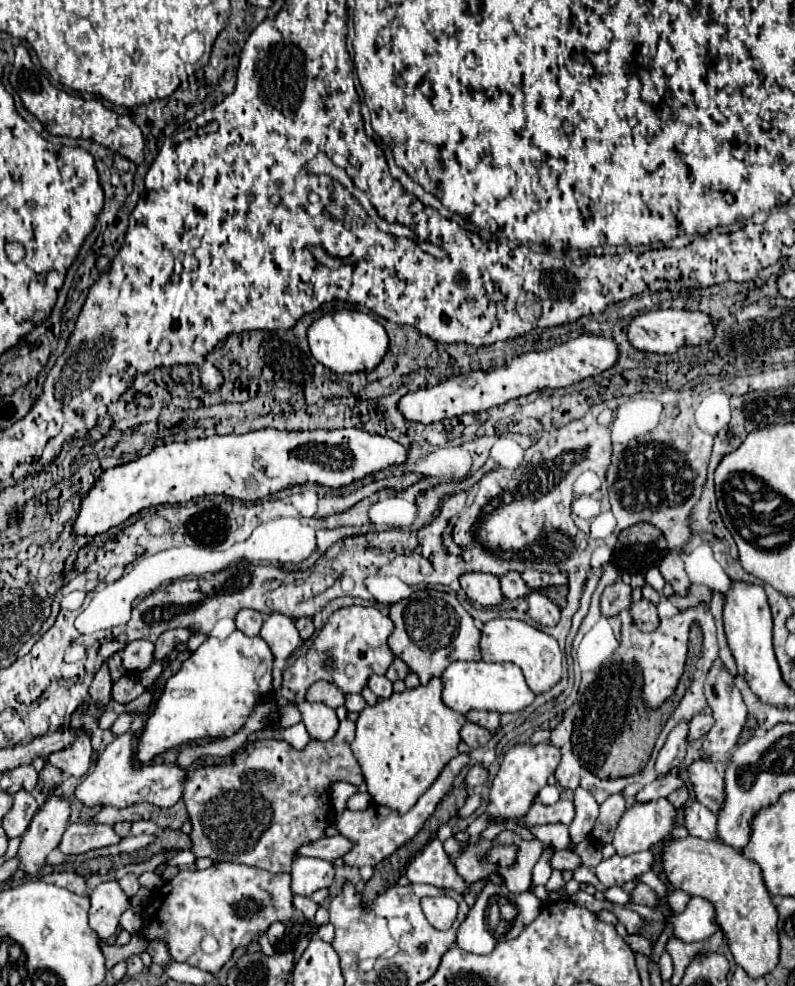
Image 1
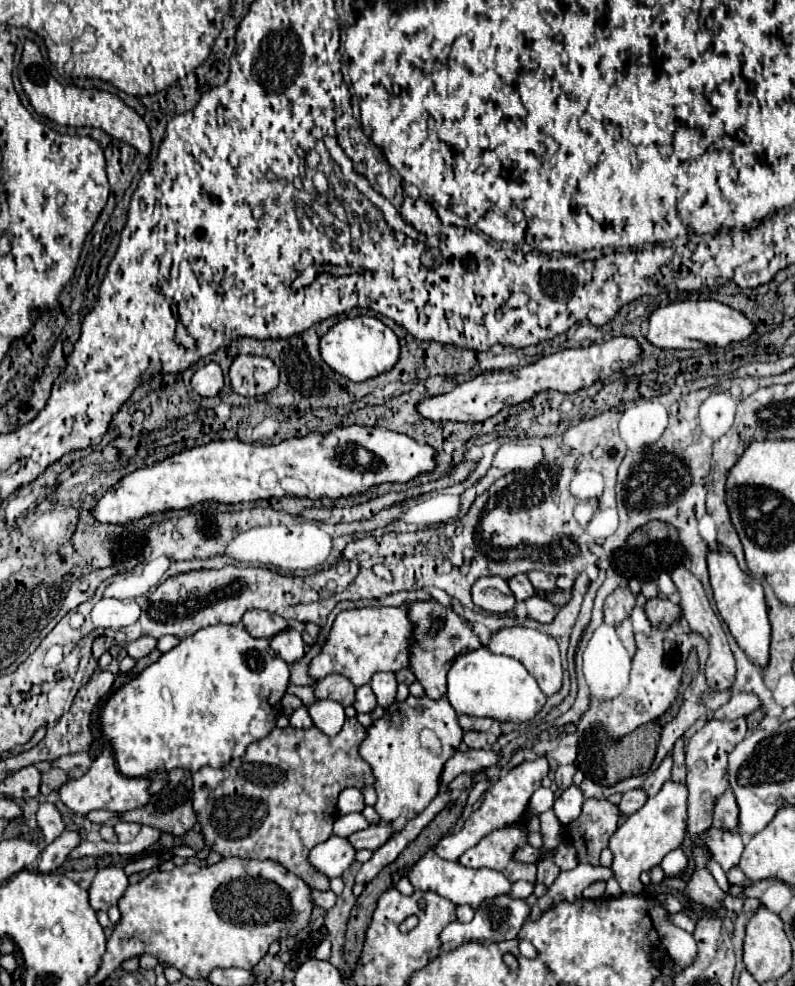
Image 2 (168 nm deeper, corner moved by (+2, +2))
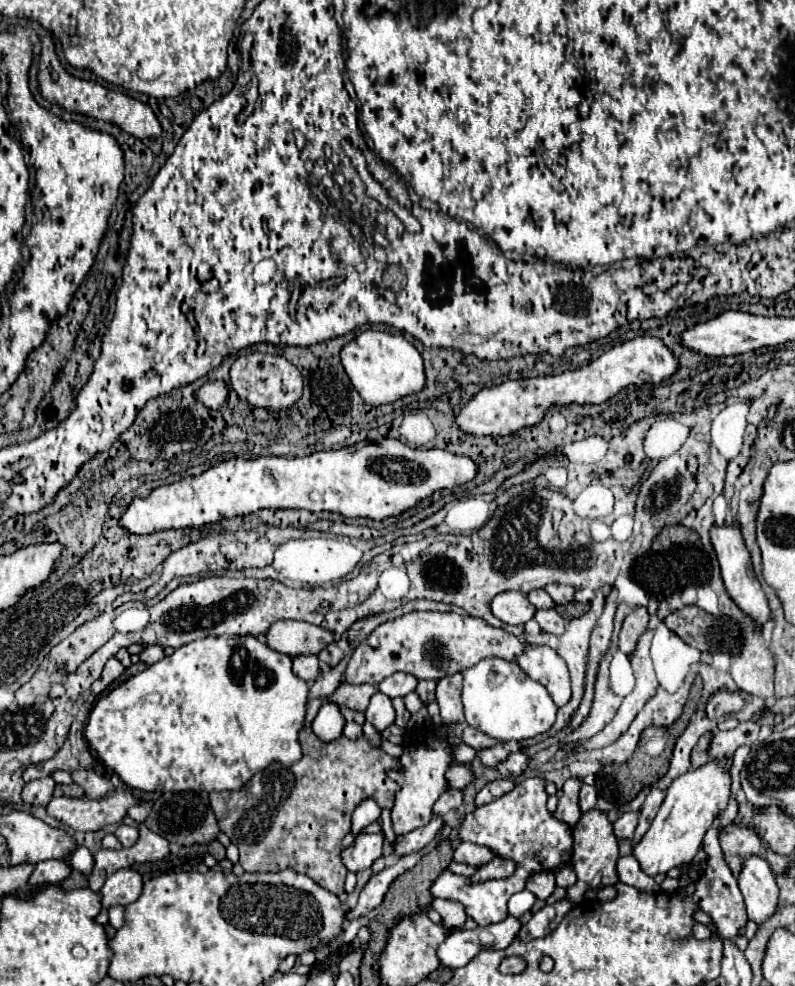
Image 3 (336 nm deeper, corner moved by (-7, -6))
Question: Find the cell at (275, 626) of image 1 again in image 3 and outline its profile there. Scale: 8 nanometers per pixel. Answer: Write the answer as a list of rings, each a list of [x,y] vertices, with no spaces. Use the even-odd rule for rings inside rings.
[[[296,656],[292,658],[294,662],[294,672],[306,682],[314,682],[320,676],[320,664],[318,656]]]

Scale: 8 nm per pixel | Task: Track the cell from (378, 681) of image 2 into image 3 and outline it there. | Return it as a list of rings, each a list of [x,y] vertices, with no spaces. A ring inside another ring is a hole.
[[[394,672],[392,676],[384,678],[380,684],[378,684],[378,690],[390,698],[396,698],[396,696],[406,696],[410,692],[416,690],[416,676],[412,674],[406,674],[406,672]]]

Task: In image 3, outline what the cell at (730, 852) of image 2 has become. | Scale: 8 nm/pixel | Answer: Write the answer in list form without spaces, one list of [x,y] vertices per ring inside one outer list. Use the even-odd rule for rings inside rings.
[[[758,856],[746,858],[738,876],[738,886],[746,900],[748,920],[758,926],[764,924],[764,920],[768,920],[768,916],[778,908],[778,888],[770,866]]]

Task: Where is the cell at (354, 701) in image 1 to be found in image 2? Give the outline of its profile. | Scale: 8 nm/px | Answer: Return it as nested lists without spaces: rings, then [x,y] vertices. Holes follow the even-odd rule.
[[[365,684],[361,688],[357,688],[357,694],[355,694],[355,702],[353,702],[353,708],[357,712],[371,712],[375,708],[375,694],[373,690]]]

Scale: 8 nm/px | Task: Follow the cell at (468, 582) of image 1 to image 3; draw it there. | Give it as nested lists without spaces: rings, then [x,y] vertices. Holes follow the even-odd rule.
[[[502,592],[492,600],[492,614],[504,624],[526,624],[534,618],[536,608],[520,592]]]

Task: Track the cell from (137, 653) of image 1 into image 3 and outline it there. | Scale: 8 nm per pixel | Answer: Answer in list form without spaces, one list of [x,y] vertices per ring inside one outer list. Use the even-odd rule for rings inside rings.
[[[144,646],[142,654],[140,654],[140,660],[142,660],[144,664],[156,664],[156,662],[160,662],[162,658],[164,658],[162,646]]]

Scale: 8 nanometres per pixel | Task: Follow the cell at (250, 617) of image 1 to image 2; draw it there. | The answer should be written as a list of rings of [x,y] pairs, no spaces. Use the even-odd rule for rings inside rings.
[[[255,608],[247,610],[241,622],[247,628],[247,632],[255,638],[271,638],[273,634],[287,628],[287,622],[281,616],[275,616],[265,610],[255,610]]]

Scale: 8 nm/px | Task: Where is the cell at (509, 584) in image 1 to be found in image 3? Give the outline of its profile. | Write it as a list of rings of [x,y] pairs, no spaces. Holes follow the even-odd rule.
[[[532,590],[528,594],[528,600],[538,608],[538,610],[546,610],[546,608],[554,608],[556,602],[546,594],[546,590]]]

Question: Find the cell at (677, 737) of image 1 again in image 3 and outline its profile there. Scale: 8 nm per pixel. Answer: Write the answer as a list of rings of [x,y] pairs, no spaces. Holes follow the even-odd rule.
[[[652,786],[652,792],[648,794],[648,798],[646,798],[646,802],[644,802],[642,810],[640,810],[638,826],[636,826],[636,832],[634,832],[634,838],[632,838],[632,846],[634,846],[634,844],[638,844],[638,842],[640,842],[640,838],[648,832],[648,828],[650,828],[650,824],[652,824],[652,820],[654,820],[656,812],[658,812],[658,808],[660,808],[660,804],[662,804],[662,800],[664,800],[664,792],[662,792],[660,788]]]

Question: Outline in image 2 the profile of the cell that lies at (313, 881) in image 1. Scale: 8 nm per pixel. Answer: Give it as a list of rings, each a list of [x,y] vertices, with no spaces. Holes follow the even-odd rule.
[[[331,836],[327,842],[317,844],[309,852],[309,860],[317,872],[333,880],[351,866],[351,862],[355,860],[355,848],[345,838]]]

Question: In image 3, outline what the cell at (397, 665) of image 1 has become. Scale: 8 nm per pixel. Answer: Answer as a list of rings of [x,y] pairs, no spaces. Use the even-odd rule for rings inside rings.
[[[420,680],[416,694],[420,696],[420,700],[424,704],[430,704],[434,700],[434,692],[436,692],[436,680]]]

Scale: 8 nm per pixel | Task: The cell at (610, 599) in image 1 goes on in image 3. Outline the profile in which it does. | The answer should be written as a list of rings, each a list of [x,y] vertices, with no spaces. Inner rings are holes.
[[[636,608],[634,612],[630,612],[624,620],[622,632],[620,632],[620,650],[630,656],[636,648],[636,642],[640,640],[640,636],[646,632],[648,628],[648,610],[646,608]]]

